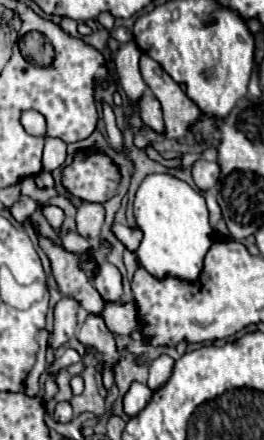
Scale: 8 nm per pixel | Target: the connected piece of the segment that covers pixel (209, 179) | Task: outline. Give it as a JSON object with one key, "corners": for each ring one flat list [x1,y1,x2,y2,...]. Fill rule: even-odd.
{"corners":[[199,159,193,167,193,179,201,191,207,191,218,184,221,172,218,163,209,163]]}

